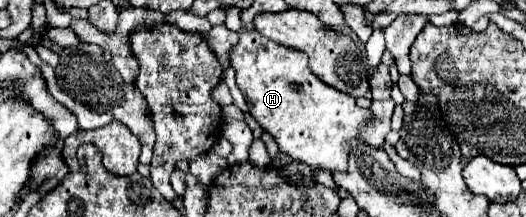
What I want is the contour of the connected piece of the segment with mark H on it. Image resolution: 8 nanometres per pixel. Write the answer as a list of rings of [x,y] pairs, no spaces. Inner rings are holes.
[[[254,28],[240,32],[238,42],[230,48],[230,64],[236,70],[236,84],[242,90],[246,102],[250,104],[248,112],[264,128],[264,132],[272,134],[272,138],[280,146],[280,152],[286,152],[294,160],[300,160],[314,168],[346,170],[348,142],[354,138],[360,140],[358,128],[364,126],[366,118],[370,116],[366,108],[358,108],[352,96],[326,86],[318,76],[314,76],[310,72],[306,54],[294,48],[280,46],[278,42],[258,34],[258,30]]]

